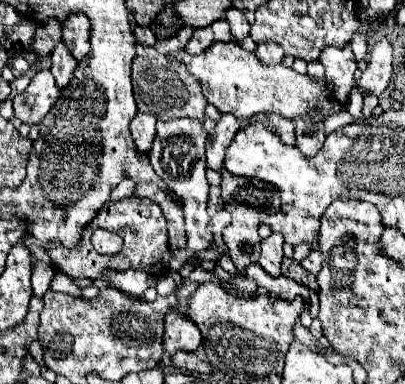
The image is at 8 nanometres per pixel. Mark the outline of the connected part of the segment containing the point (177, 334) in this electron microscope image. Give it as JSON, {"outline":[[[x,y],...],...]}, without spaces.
{"outline":[[[170,309],[164,317],[164,349],[166,353],[176,353],[180,349],[184,351],[196,351],[202,343],[202,335],[198,333],[198,327],[178,309]]]}

